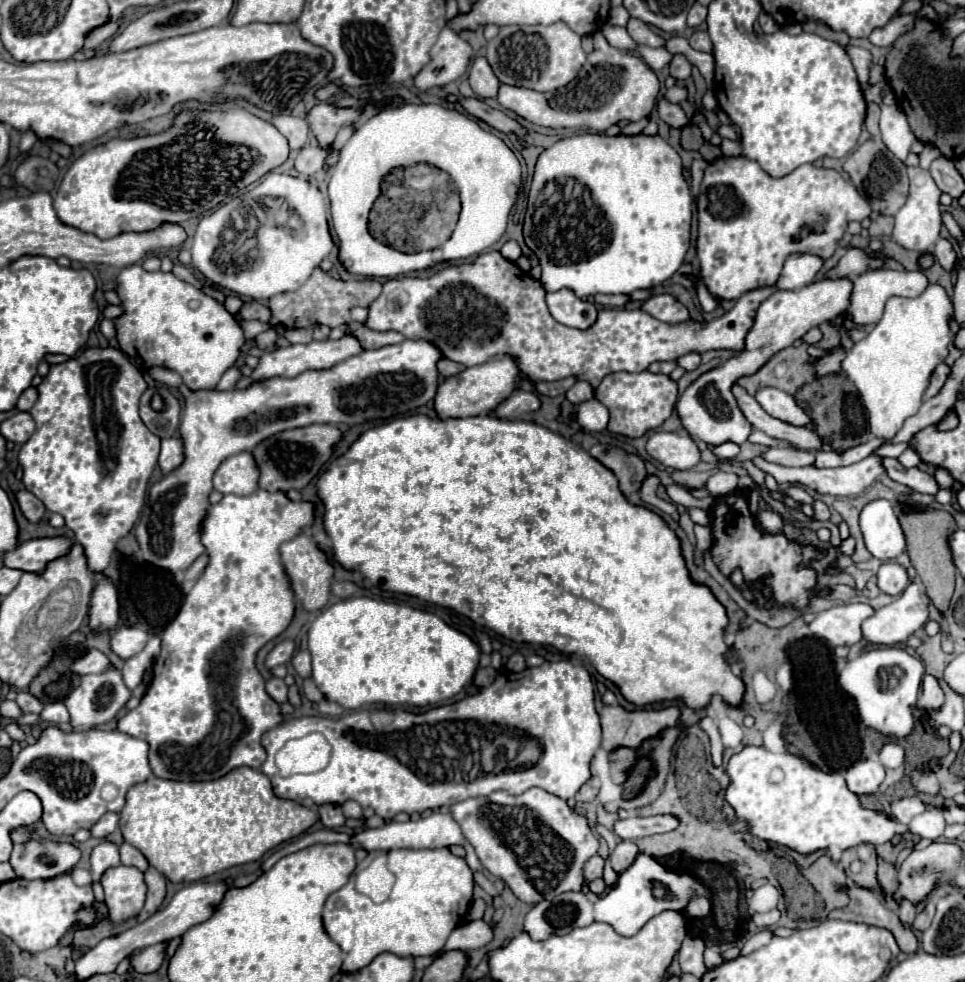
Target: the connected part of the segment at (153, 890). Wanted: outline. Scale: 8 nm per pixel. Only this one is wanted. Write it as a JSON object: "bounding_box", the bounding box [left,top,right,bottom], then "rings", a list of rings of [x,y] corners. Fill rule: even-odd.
{"bounding_box":[136,866,166,922],"rings":[[[148,866],[148,870],[144,872],[144,882],[148,886],[148,896],[146,896],[146,904],[144,904],[142,912],[136,918],[138,922],[150,918],[158,910],[158,906],[162,904],[164,894],[166,894],[166,878],[156,868]]]}

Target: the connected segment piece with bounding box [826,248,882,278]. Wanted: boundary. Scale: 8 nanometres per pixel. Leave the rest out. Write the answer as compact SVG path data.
M850 248L846 252L846 256L838 262L836 268L832 268L826 276L860 276L864 270L874 270L880 268L882 262L880 260L872 260L866 252L858 250L858 248Z

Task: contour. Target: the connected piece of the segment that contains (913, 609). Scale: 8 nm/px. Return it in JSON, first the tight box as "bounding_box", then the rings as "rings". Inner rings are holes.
{"bounding_box":[862,582,930,646],"rings":[[[912,582],[896,602],[880,608],[862,622],[862,638],[884,646],[906,642],[908,636],[926,624],[928,606],[930,600],[922,584]]]}

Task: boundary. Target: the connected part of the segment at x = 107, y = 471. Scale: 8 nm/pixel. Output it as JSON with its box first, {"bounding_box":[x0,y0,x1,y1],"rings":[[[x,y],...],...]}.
{"bounding_box":[18,348,160,574],"rings":[[[90,348],[90,350],[82,352],[80,358],[72,358],[72,360],[68,360],[68,362],[64,362],[64,364],[58,364],[58,366],[52,366],[52,368],[50,368],[48,376],[46,376],[46,378],[42,380],[42,384],[38,386],[38,400],[36,400],[34,408],[30,410],[30,416],[32,416],[34,422],[36,422],[36,430],[34,430],[34,434],[30,436],[30,440],[22,446],[20,456],[18,456],[18,458],[20,458],[20,466],[22,466],[22,470],[24,470],[22,482],[24,482],[24,486],[26,486],[28,492],[32,492],[36,498],[40,498],[40,500],[44,502],[44,506],[46,506],[48,512],[58,512],[58,514],[64,516],[66,526],[76,534],[76,540],[84,546],[90,572],[96,572],[96,574],[100,574],[100,572],[104,572],[104,570],[108,568],[108,562],[110,562],[110,556],[112,556],[112,550],[114,550],[116,542],[118,542],[122,536],[126,536],[126,534],[134,528],[134,524],[136,524],[136,520],[138,520],[138,516],[140,516],[140,510],[142,510],[142,506],[144,506],[148,480],[150,480],[152,470],[154,470],[154,466],[156,466],[156,462],[158,462],[160,438],[154,436],[154,434],[142,424],[142,420],[140,420],[140,416],[138,416],[138,400],[140,400],[140,396],[142,396],[144,390],[146,390],[146,382],[144,382],[140,370],[138,370],[120,350],[116,350],[116,348]]]}

